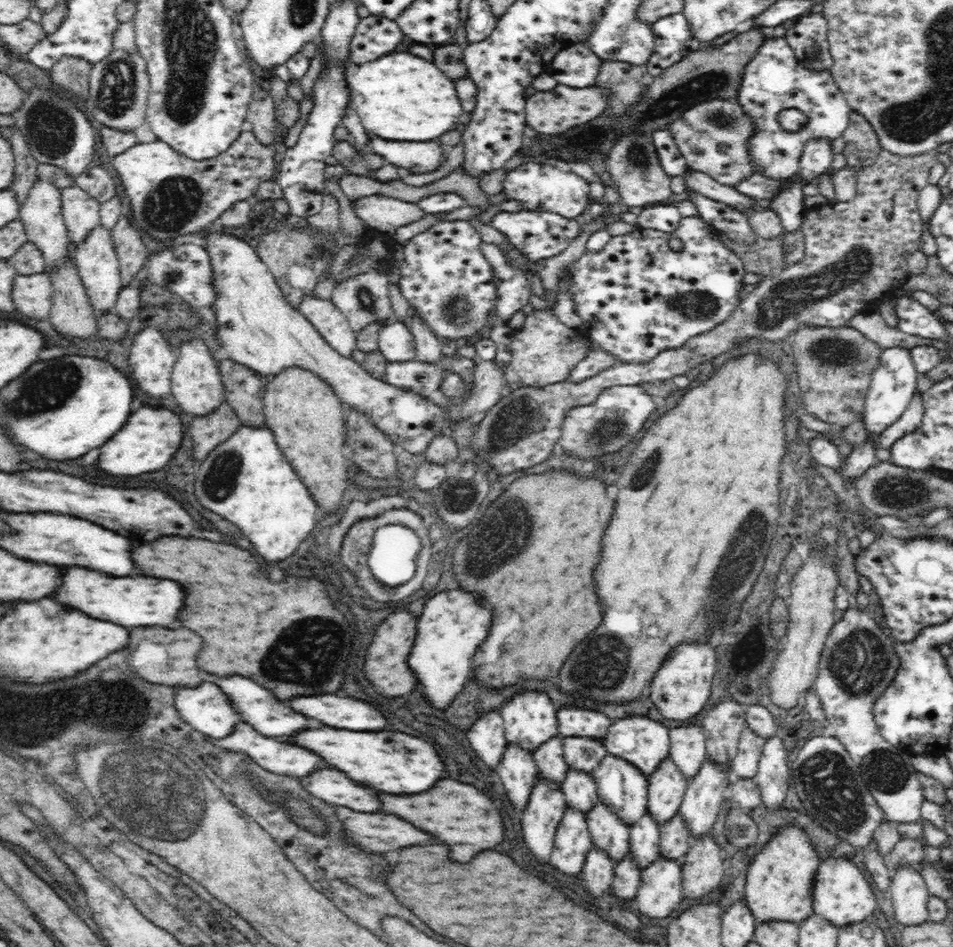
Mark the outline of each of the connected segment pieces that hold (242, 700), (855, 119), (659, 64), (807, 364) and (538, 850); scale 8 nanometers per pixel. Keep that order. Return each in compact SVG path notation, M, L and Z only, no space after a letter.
M210 674L208 678L216 681L217 685L229 695L229 699L240 710L241 716L246 716L244 722L254 724L254 728L258 728L258 732L262 732L264 736L294 736L300 730L314 730L314 728L324 726L322 722L312 720L300 712L294 712L290 706L284 706L282 700L278 700L274 692L268 692L266 688L262 688L260 684L256 684L252 680L246 680L242 676L234 676L234 680L226 680L226 678L219 678L214 674Z
M851 112L850 122L842 138L845 143L842 153L848 167L860 170L862 167L871 166L878 159L881 145L864 115Z
M684 13L671 14L652 24L655 36L653 53L645 66L650 76L660 76L663 70L680 62L696 49L692 27Z
M800 326L792 333L800 396L806 414L844 427L852 424L856 412L866 408L866 394L874 369L878 366L882 348L861 332L848 326L840 328Z
M538 776L520 816L524 840L538 860L550 858L555 834L566 809L561 783Z

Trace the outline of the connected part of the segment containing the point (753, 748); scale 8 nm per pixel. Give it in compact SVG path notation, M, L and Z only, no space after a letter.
M748 727L742 731L736 756L730 761L735 778L753 778L766 741Z

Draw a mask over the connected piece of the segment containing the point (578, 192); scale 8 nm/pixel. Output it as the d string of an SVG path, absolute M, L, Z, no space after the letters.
M530 160L507 172L506 181L502 182L502 191L506 193L506 200L522 201L524 210L544 209L565 217L581 217L583 220L586 219L586 210L592 201L589 194L590 186L586 179L556 163L535 163Z

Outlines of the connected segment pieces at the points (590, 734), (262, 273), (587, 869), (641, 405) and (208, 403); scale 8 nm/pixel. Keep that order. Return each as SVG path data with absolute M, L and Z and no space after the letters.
M566 706L557 710L559 734L562 737L604 738L612 721L606 714L586 710L582 706Z
M210 232L205 249L211 262L212 290L216 290L213 303L218 324L214 332L228 352L228 358L269 378L293 365L310 369L332 385L338 399L346 403L348 409L358 409L368 415L378 429L390 436L390 441L402 445L404 450L412 454L426 452L430 441L441 434L444 422L458 422L475 412L488 411L502 398L506 376L504 366L496 360L476 361L470 395L457 405L430 403L427 397L377 380L353 358L335 351L302 315L301 309L290 304L269 265L248 242L232 234Z
M593 846L588 852L583 864L582 878L588 892L594 898L600 898L602 892L612 884L616 861L610 859L608 852Z
M640 385L605 388L592 404L574 407L568 412L561 426L560 448L564 453L574 454L578 458L592 458L620 450L634 438L634 434L654 412L656 400L652 398Z
M192 338L179 345L174 370L171 372L171 390L180 404L182 411L194 416L211 413L218 405L225 401L225 384L221 376L219 362L216 362L208 350L208 346L200 338Z

